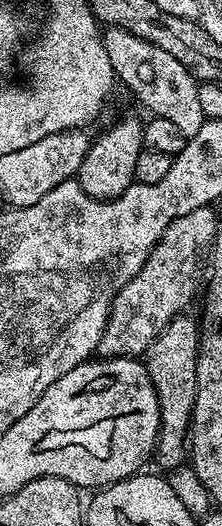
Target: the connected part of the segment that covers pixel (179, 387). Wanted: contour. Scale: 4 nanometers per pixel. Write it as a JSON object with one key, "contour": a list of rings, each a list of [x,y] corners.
{"contour":[[[179,314],[151,342],[151,346],[143,354],[143,363],[147,374],[151,374],[151,382],[155,386],[155,394],[159,398],[159,434],[155,449],[155,460],[172,470],[182,467],[187,460],[189,434],[195,410],[195,390],[197,389],[197,341],[199,324],[189,314]]]}

